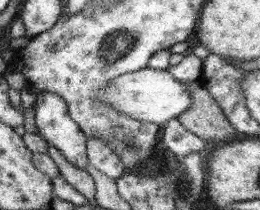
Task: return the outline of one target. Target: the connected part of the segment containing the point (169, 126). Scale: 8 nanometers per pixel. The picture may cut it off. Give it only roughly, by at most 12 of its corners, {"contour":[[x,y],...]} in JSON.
{"contour":[[178,119],[161,129],[167,151],[183,158],[205,150],[206,141]]}

